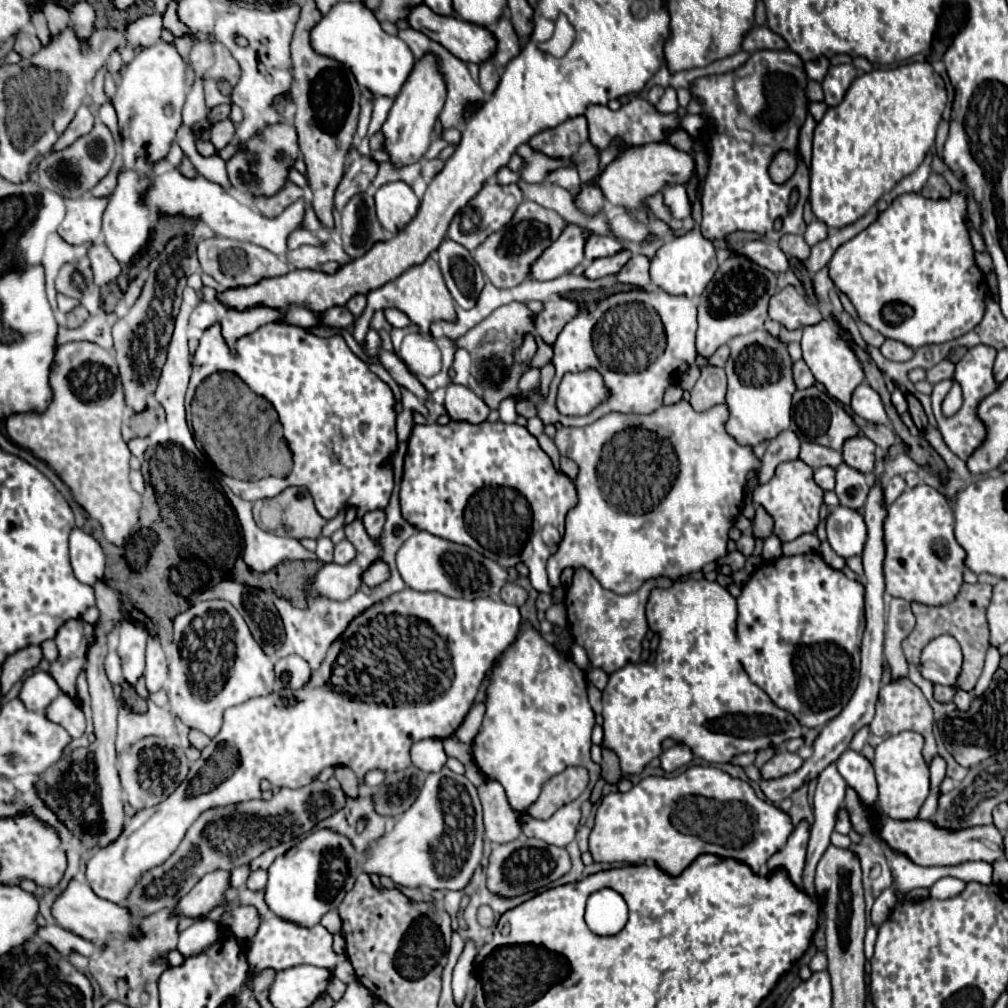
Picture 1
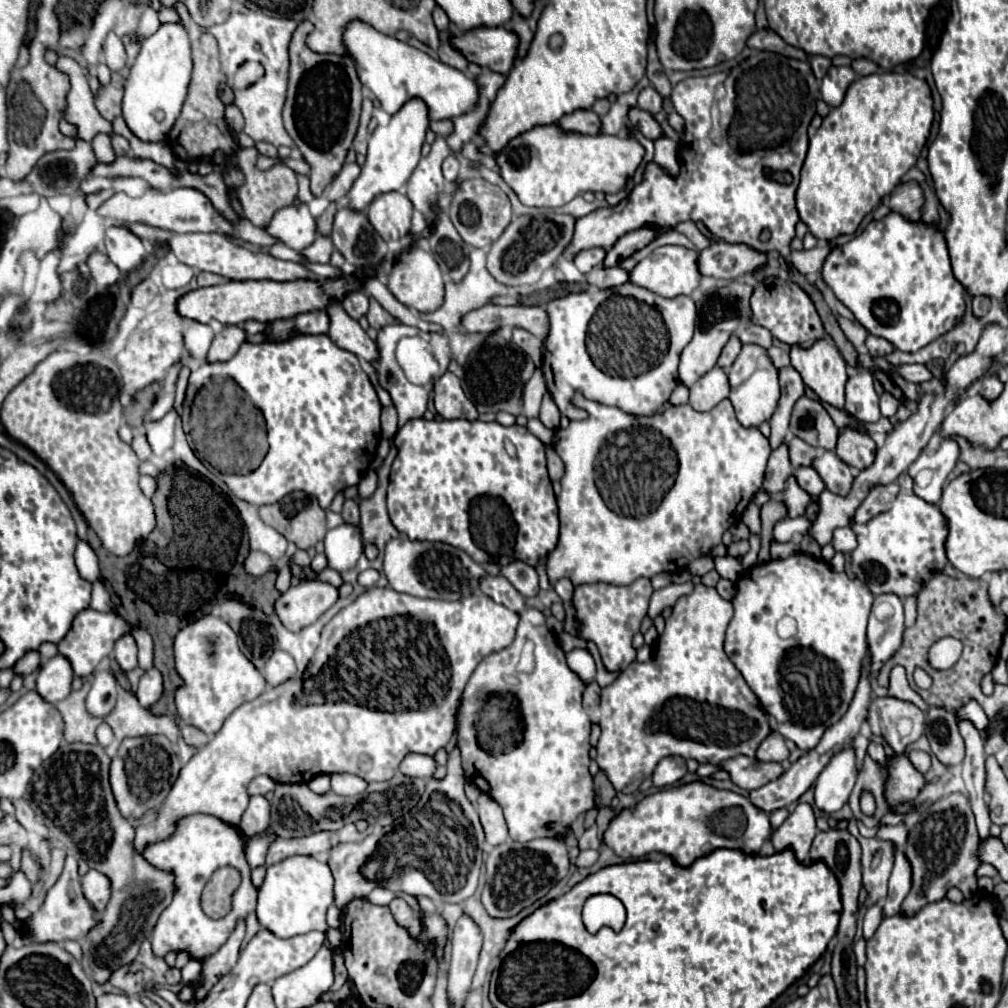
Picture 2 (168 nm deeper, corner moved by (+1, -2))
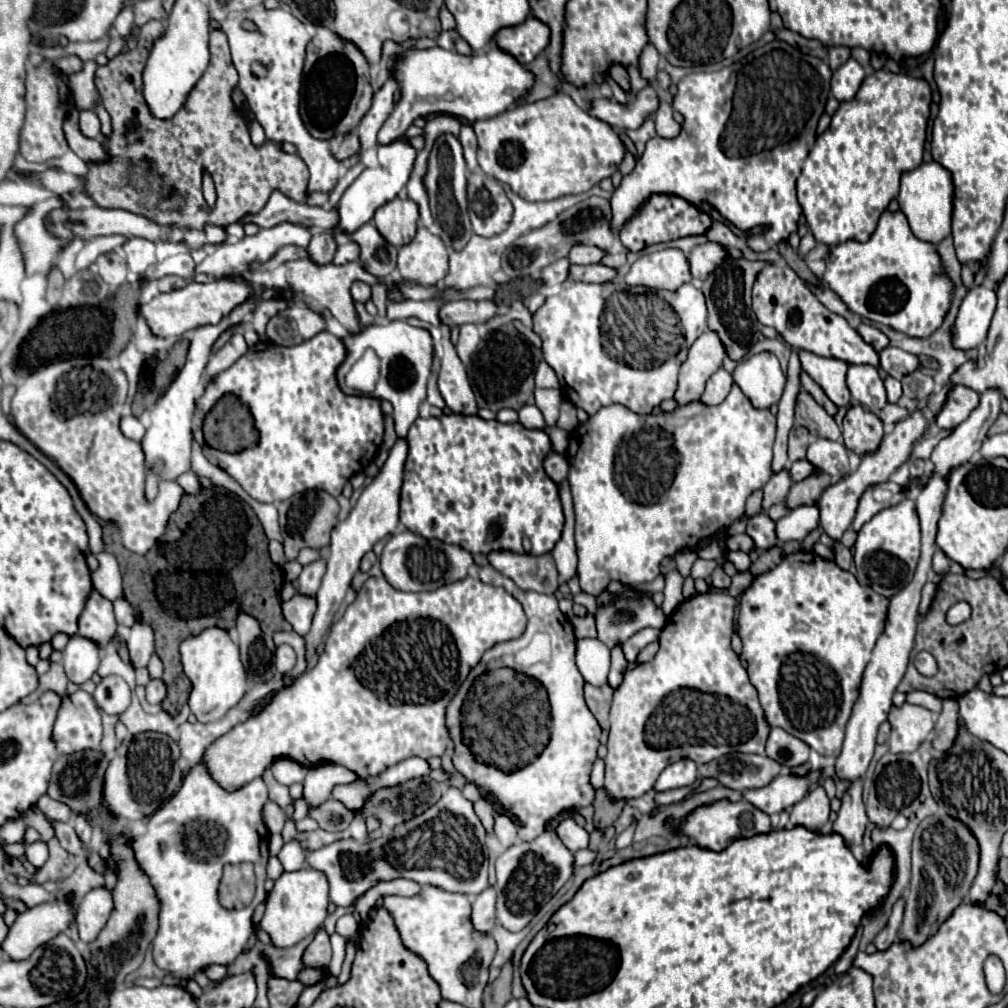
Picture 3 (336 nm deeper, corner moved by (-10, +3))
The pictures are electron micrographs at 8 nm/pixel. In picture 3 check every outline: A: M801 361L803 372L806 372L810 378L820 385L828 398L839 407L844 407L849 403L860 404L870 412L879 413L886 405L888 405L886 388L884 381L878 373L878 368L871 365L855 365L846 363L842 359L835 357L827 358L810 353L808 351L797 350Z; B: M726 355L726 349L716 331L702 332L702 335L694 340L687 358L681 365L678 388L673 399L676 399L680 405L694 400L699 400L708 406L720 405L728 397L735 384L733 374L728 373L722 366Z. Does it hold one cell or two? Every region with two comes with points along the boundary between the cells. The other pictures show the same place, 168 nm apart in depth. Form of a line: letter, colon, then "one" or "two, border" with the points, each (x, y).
A: two, border (849, 364), (845, 374), (845, 383), (852, 401)
B: two, border (721, 366), (707, 379), (699, 399)

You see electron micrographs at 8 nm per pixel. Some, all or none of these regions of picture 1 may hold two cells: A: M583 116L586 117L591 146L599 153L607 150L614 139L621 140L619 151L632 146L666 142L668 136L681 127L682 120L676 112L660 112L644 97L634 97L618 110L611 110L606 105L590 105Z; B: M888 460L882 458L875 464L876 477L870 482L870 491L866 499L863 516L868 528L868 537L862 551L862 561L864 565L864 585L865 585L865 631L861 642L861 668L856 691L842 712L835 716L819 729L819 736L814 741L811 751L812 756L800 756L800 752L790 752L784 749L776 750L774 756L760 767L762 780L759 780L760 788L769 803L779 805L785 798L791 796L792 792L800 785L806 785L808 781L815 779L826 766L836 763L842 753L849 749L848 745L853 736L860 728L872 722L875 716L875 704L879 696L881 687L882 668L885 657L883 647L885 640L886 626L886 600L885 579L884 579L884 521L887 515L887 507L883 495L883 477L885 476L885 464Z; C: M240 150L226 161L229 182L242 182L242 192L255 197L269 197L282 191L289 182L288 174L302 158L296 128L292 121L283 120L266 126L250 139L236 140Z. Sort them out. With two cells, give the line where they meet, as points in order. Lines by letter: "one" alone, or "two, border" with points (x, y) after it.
A: one
B: two, border (806, 756), (801, 766), (795, 771), (779, 777), (763, 779)
C: one

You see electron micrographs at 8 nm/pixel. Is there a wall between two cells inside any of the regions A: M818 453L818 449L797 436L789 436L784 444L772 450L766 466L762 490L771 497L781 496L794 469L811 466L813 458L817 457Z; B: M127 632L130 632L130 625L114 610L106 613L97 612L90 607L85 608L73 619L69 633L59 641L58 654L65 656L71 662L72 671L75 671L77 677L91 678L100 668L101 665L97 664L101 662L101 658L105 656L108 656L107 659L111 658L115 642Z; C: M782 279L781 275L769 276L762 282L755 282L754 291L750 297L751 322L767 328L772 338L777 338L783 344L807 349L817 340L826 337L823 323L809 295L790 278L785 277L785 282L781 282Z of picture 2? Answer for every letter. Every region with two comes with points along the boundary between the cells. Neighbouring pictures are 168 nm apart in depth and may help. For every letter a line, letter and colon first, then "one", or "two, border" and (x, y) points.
A: two, border (785, 442), (790, 465), (793, 469)
B: one
C: one

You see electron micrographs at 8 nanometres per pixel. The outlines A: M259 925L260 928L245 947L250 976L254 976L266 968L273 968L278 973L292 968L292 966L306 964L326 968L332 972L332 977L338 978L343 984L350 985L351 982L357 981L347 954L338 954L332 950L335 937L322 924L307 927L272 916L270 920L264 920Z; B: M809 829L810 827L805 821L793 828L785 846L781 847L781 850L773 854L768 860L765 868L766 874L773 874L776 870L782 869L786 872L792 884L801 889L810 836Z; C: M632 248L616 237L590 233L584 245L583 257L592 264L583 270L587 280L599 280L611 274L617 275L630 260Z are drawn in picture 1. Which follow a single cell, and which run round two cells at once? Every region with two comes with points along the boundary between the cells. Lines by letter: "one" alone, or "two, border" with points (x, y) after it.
A: one
B: one
C: two, border (627, 247), (620, 249), (612, 255), (596, 257), (591, 260)

